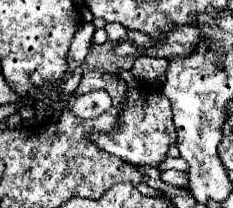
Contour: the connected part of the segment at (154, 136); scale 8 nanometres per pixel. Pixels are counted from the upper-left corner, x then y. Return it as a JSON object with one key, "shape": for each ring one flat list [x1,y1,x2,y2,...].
{"shape":[[126,84,126,108,120,114,118,128,114,132,88,134,88,140,100,146,100,150,136,166,156,166,158,162,162,162,168,152,168,138,176,138,176,128,172,122,170,102,164,92,156,88,132,88,130,84]]}

